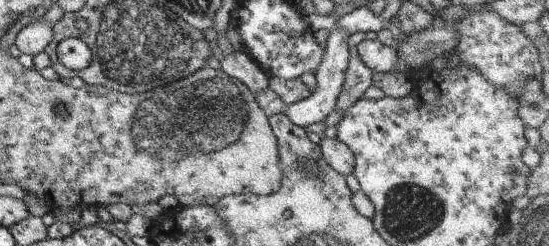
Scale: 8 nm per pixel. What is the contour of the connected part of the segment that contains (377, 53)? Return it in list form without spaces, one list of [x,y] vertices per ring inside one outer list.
[[[377,38],[361,40],[356,45],[360,60],[371,70],[379,73],[394,71],[398,64],[397,54],[393,46],[382,44]]]

